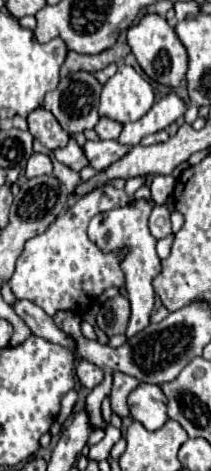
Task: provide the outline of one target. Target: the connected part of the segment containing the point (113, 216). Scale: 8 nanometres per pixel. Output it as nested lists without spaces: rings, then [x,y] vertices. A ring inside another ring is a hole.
[[[134,199],[130,205],[122,207],[122,209],[112,209],[106,213],[96,215],[90,221],[88,227],[88,237],[106,253],[110,251],[118,251],[118,249],[128,249],[128,255],[120,261],[120,267],[126,275],[126,291],[128,291],[128,301],[132,305],[132,317],[126,329],[126,337],[134,337],[138,331],[142,331],[148,323],[150,323],[150,313],[154,307],[154,287],[152,281],[158,275],[158,271],[162,271],[160,267],[160,257],[156,253],[156,239],[152,237],[150,229],[148,229],[148,217],[152,213],[152,209],[156,207],[154,199]]]

